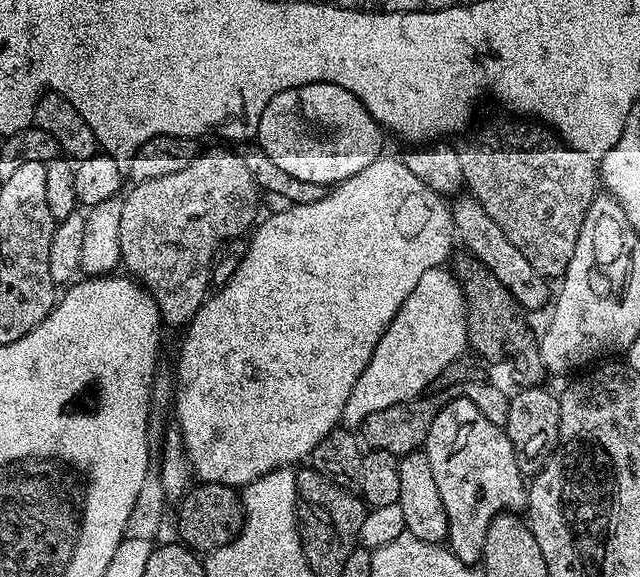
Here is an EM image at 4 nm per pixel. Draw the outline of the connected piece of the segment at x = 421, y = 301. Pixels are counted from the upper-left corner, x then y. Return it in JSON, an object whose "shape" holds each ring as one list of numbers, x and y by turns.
{"shape":[[445,267,430,268,416,282,416,290,408,294,406,301,400,306,398,313,392,318,388,330,380,338,376,350,372,350,372,358,368,366,364,366,364,374,356,378,356,386,352,386,352,394,348,394,348,402,344,405,341,427,351,430,361,429,364,418,368,414,376,414,376,410,384,410,393,404,412,400,421,396,433,385,434,380,448,366,448,362,463,359,467,351,466,338,466,296,462,285,453,271,446,272]]}

